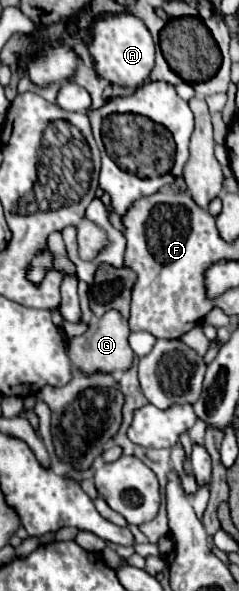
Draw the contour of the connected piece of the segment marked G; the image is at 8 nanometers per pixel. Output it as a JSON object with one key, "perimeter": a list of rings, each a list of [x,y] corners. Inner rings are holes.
{"perimeter":[[[107,311],[103,317],[93,319],[89,329],[75,339],[69,339],[67,343],[67,355],[77,371],[83,371],[83,375],[93,375],[95,371],[103,373],[117,373],[117,371],[127,371],[133,363],[133,349],[127,343],[129,337],[129,325],[127,321],[119,315],[119,311]]]}

